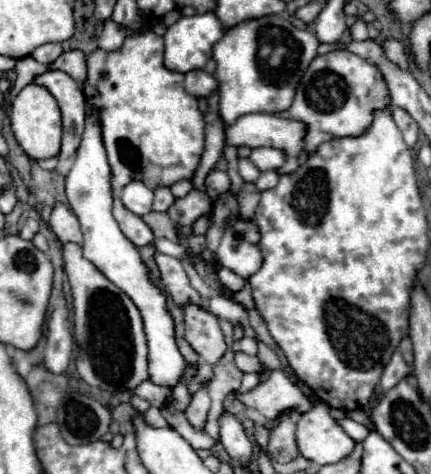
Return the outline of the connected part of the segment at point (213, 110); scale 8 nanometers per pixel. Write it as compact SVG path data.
M213 92L207 98L207 112L205 112L205 154L201 158L201 164L193 178L193 188L203 190L205 176L213 170L215 162L221 158L223 144L225 144L225 124L219 118L219 94Z

